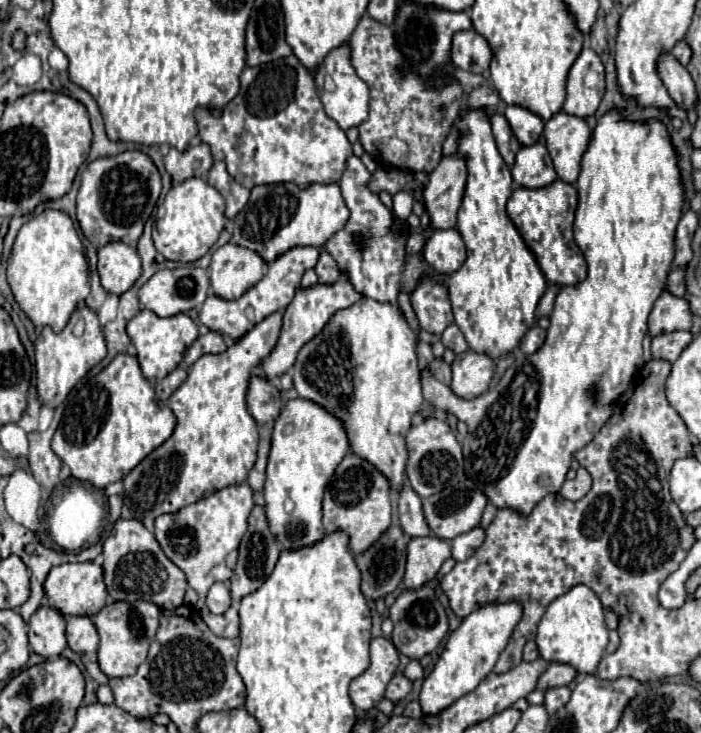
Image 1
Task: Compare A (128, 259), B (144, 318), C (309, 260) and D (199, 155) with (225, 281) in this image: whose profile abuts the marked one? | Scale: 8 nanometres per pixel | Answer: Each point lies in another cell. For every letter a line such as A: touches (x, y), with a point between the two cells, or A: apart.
A: apart
B: apart
C: touches (244, 292)
D: apart

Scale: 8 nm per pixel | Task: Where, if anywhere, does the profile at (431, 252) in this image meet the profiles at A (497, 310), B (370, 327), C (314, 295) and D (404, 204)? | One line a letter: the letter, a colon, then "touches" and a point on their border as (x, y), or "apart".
A: touches (465, 251)
B: apart
C: apart
D: apart

